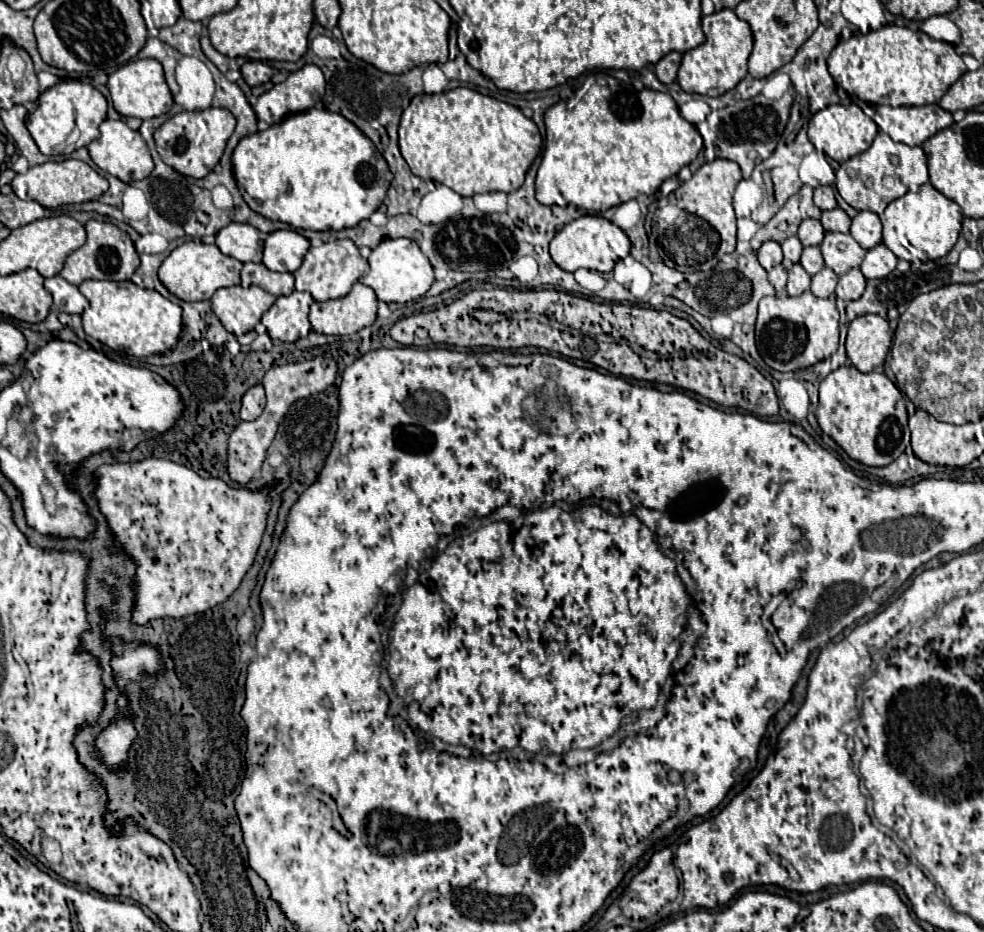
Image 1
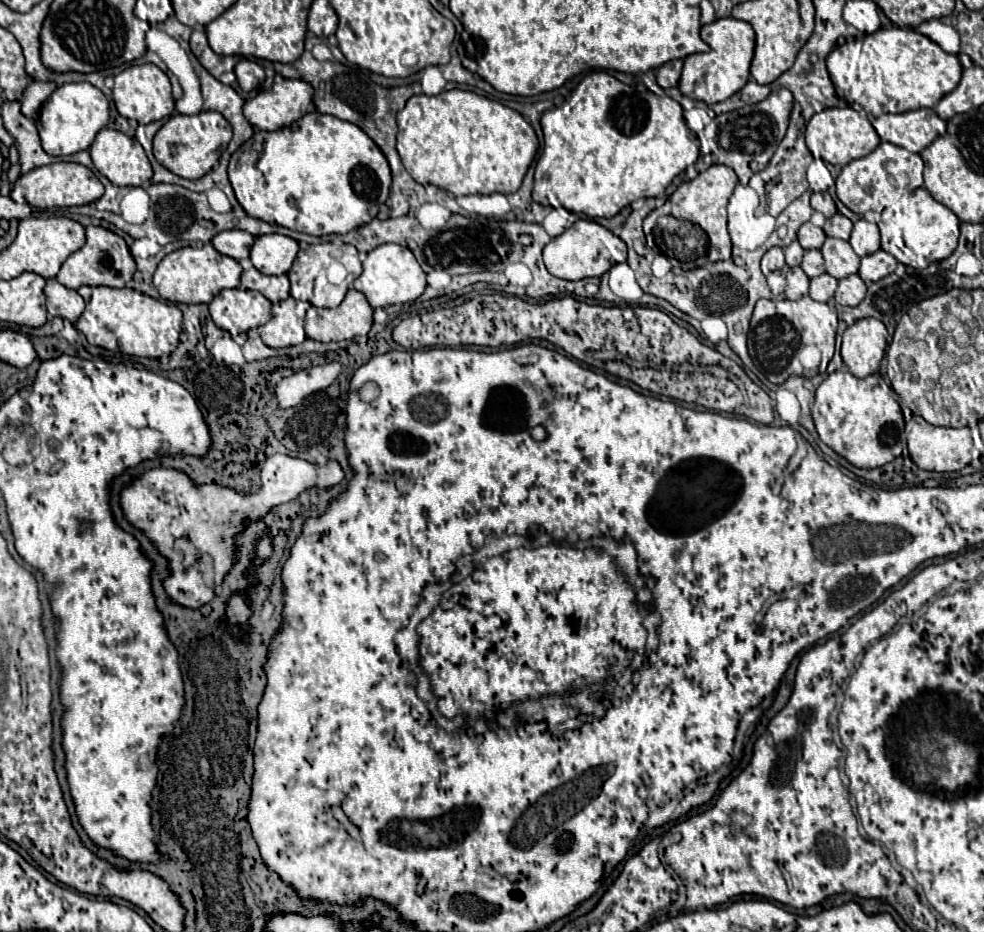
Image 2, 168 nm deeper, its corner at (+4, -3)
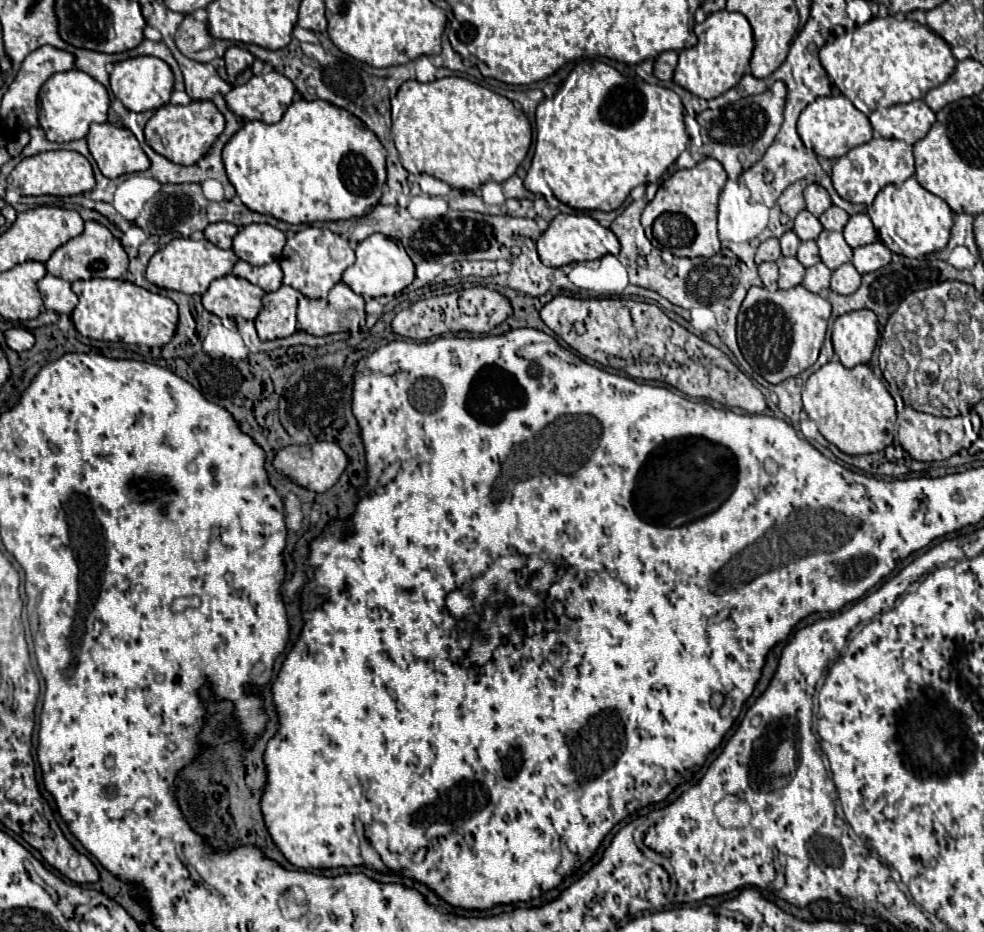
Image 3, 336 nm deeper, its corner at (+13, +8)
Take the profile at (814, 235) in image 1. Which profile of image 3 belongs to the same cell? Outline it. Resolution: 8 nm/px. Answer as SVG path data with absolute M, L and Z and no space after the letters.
M802 210L796 216L796 220L794 220L794 234L800 240L814 240L820 232L822 232L822 224L818 222L818 218L814 214L810 214L808 210Z

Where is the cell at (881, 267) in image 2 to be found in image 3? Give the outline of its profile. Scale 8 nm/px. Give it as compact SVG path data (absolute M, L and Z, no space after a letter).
M876 240L872 244L854 248L852 264L860 274L866 274L866 272L874 272L874 270L886 266L890 262L890 256L892 256L892 252L886 248L886 244Z

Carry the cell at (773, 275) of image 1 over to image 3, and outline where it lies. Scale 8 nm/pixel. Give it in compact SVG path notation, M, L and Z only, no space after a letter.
M764 262L764 264L760 264L758 266L758 274L762 278L766 288L774 286L776 280L778 280L778 266L776 266L776 262Z

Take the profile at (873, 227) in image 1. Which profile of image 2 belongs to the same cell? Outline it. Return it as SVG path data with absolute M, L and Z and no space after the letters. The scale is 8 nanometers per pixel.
M859 219L853 225L849 243L851 243L853 251L859 257L865 257L865 255L871 255L871 253L879 251L881 245L879 245L879 229L877 229L877 225L869 223L867 219Z

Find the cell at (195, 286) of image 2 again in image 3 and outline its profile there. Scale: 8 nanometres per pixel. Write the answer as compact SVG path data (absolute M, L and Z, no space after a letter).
M174 238L150 258L148 268L146 268L146 280L156 284L158 288L178 290L184 294L204 294L210 282L230 274L236 262L238 262L238 256L232 250L222 250L210 244L206 238L202 240Z

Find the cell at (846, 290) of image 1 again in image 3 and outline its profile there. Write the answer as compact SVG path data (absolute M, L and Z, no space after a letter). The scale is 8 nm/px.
M848 262L848 264L842 264L840 268L836 268L832 272L832 282L830 282L830 288L836 292L836 294L854 294L860 286L860 274L856 272L856 268Z

